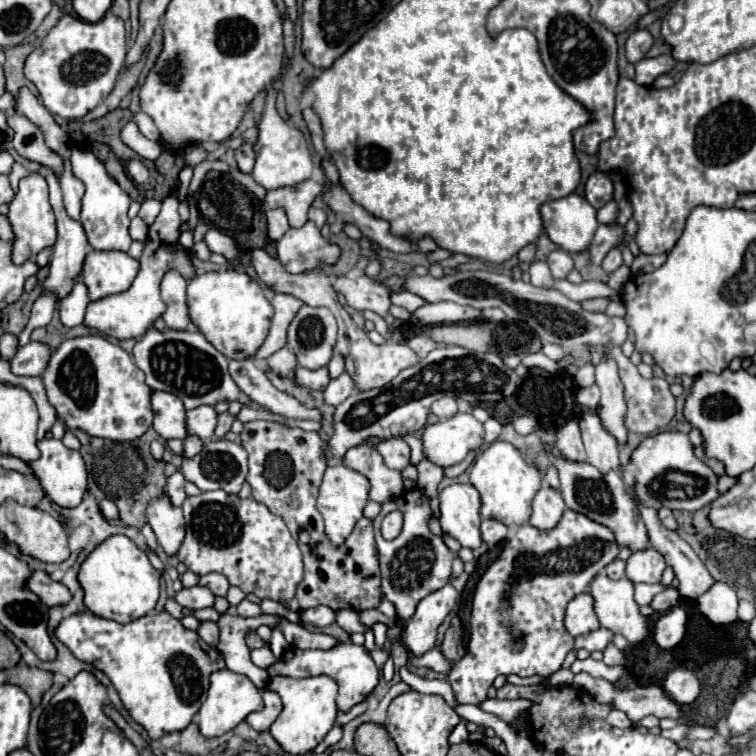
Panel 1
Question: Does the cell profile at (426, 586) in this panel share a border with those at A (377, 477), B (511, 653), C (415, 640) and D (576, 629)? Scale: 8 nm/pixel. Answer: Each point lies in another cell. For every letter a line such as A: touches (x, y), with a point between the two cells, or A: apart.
A: touches (393, 499)
B: apart
C: touches (423, 598)
D: apart

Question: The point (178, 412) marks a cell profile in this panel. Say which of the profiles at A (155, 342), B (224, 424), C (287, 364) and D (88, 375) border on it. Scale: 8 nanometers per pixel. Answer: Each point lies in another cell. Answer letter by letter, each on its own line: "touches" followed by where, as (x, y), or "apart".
A: touches (173, 394)
B: apart
C: apart
D: touches (151, 408)

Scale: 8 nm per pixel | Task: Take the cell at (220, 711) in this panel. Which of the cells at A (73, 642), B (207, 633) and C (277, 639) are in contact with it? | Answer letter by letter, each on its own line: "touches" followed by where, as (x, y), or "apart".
A: touches (206, 693)
B: apart
C: apart

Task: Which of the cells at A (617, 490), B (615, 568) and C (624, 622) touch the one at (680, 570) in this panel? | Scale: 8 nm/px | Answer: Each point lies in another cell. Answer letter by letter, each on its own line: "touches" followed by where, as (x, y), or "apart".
A: touches (639, 513)
B: apart
C: apart

